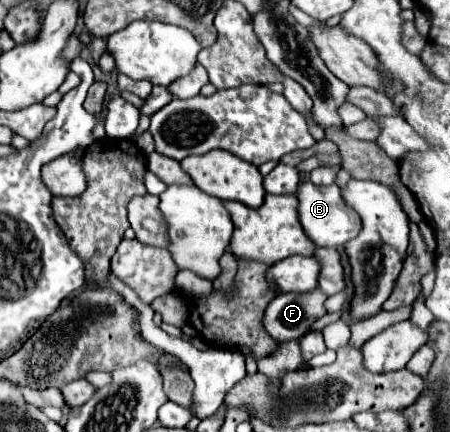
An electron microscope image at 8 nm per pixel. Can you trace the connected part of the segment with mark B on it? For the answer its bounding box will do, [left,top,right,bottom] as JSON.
[297,183,361,247]

